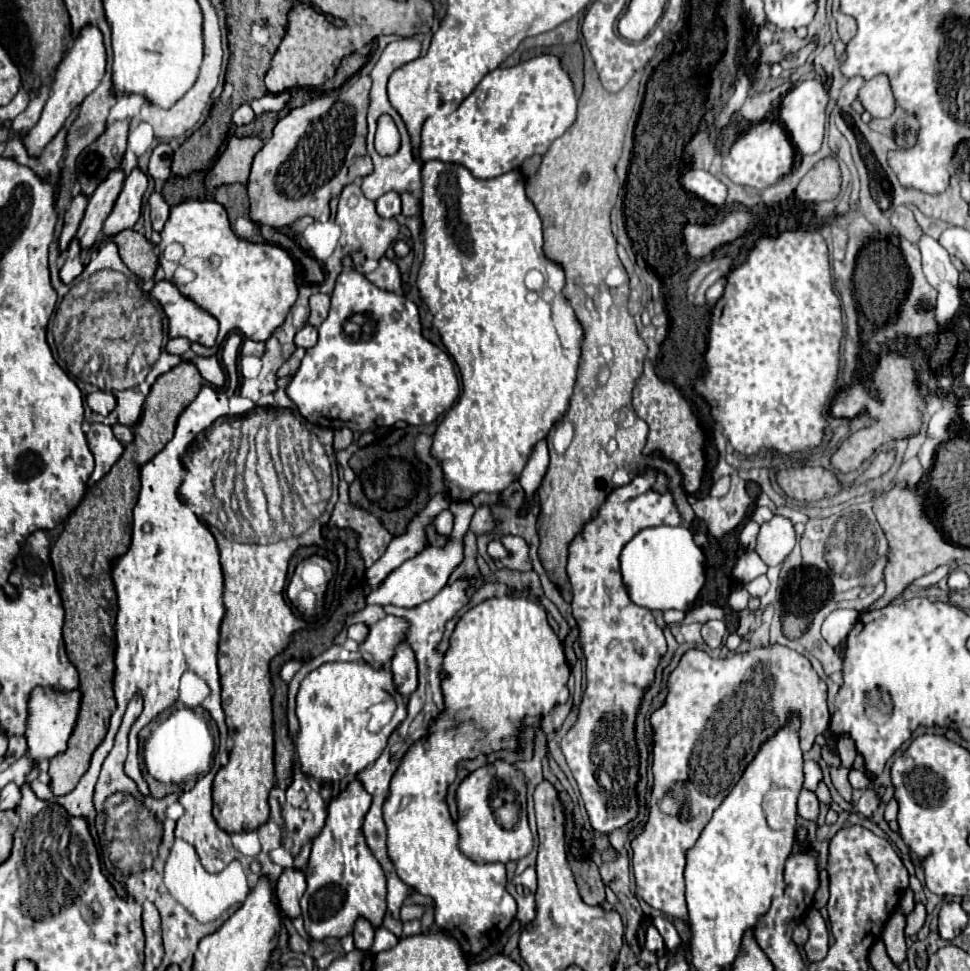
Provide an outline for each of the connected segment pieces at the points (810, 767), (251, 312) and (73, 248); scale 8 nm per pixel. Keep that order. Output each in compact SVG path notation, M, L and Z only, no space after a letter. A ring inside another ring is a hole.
M805 762L805 788L807 790L815 790L817 788L817 784L821 782L821 778L823 778L823 774L821 774L821 768L819 768L819 764L817 762Z
M187 200L171 208L171 216L161 232L159 250L165 250L165 246L173 242L183 244L185 256L177 264L165 260L161 252L159 260L161 268L165 270L165 280L173 278L177 266L191 268L197 278L185 286L179 286L181 294L193 300L199 308L203 308L219 322L219 336L215 348L203 348L201 344L193 344L191 350L197 356L209 358L217 354L217 348L231 332L239 332L255 342L267 342L271 334L279 326L283 326L289 308L297 300L295 262L287 250L273 244L253 244L237 238L229 226L225 208L213 200ZM213 254L221 258L221 264L217 268L211 268L209 258Z
M73 240L73 242L69 244L69 250L67 250L65 264L63 264L61 272L59 272L59 276L61 276L61 282L63 282L63 284L71 284L71 282L73 282L73 280L83 272L83 264L81 264L79 252L81 252L79 242L77 242L77 240Z

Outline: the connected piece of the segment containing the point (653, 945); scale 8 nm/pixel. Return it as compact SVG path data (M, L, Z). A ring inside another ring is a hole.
M653 924L647 928L647 944L645 944L645 946L647 946L647 948L653 952L653 954L665 948L663 938L661 938L659 930L657 930Z

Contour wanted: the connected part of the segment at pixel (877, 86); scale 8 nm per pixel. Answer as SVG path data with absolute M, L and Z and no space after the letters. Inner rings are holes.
M885 74L867 80L859 90L859 98L863 108L873 118L887 118L895 110L895 98L889 86L889 78Z

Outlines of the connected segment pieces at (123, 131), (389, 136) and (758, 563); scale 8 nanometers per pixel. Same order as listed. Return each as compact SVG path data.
M119 120L107 126L107 130L81 152L77 158L77 178L81 194L91 198L95 188L117 168L121 168L127 148L129 120Z
M383 114L377 120L377 134L375 134L375 150L381 156L391 156L399 150L399 130L389 114Z
M747 550L747 552L737 560L737 564L735 564L735 568L733 568L733 576L735 576L739 582L743 582L743 584L751 582L753 578L757 578L757 576L761 576L761 574L765 574L765 572L767 572L767 566L763 564L763 560L761 560L753 550Z

